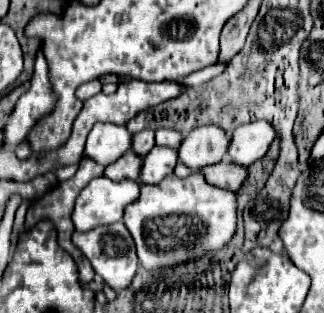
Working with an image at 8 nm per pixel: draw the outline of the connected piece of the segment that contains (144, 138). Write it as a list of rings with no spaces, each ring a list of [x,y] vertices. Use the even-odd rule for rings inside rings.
[[[142,130],[138,134],[134,134],[134,142],[132,142],[132,150],[140,156],[146,156],[152,148],[154,148],[154,130]]]

